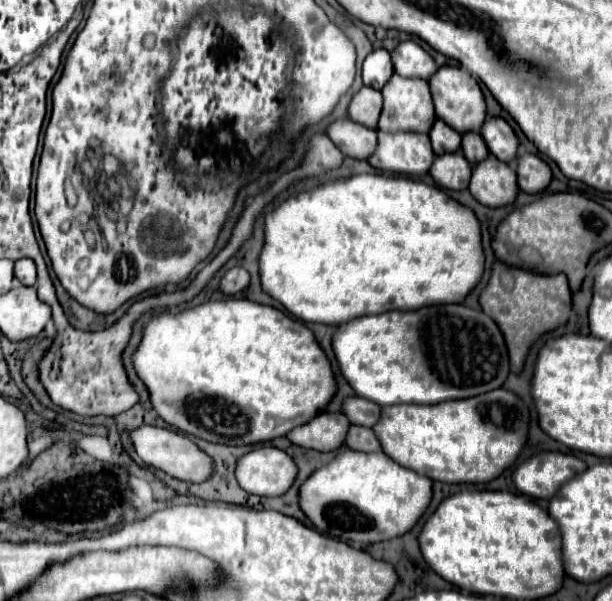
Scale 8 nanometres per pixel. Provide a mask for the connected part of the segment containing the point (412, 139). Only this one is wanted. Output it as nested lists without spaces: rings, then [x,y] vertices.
[[[380,133],[380,145],[368,163],[380,171],[424,175],[434,163],[430,137],[422,133]]]

